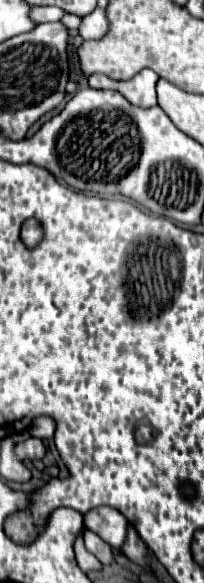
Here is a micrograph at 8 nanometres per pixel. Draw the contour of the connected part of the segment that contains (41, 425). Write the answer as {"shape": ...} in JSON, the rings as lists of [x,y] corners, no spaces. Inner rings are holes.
{"shape":[[[38,417],[32,427],[30,427],[30,435],[38,437],[38,439],[52,439],[54,435],[54,421],[50,417]]]}

